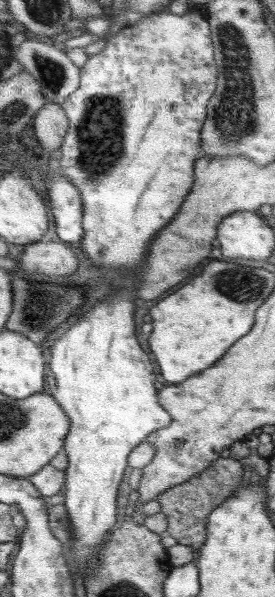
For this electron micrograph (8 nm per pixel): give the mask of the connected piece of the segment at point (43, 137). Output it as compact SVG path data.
M47 102L34 115L33 126L40 146L52 152L62 146L69 127L69 120L60 104Z

